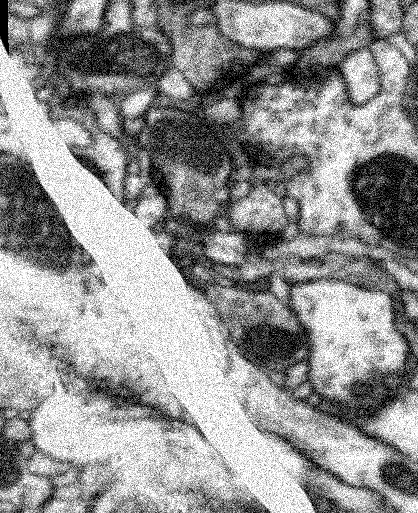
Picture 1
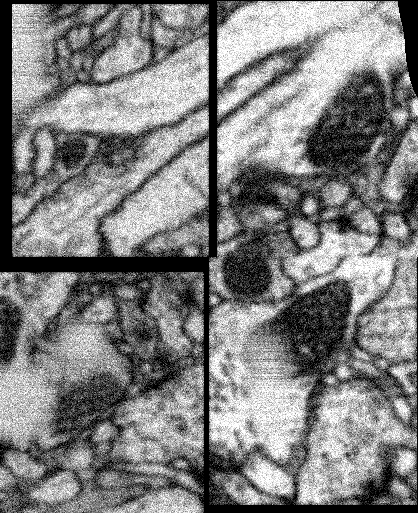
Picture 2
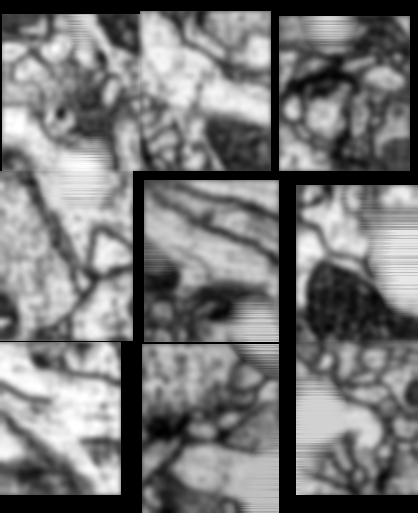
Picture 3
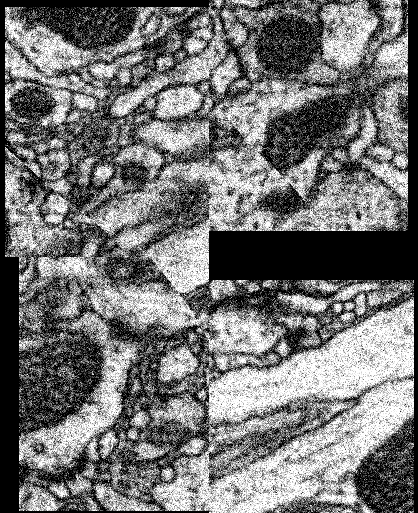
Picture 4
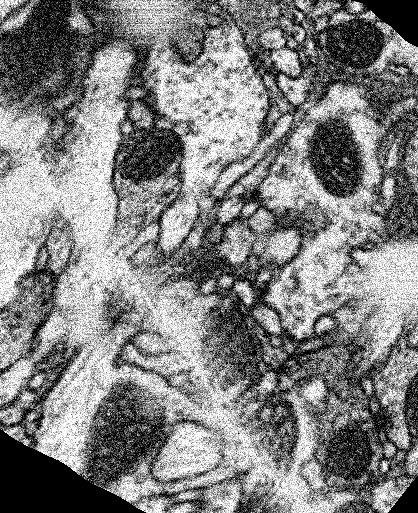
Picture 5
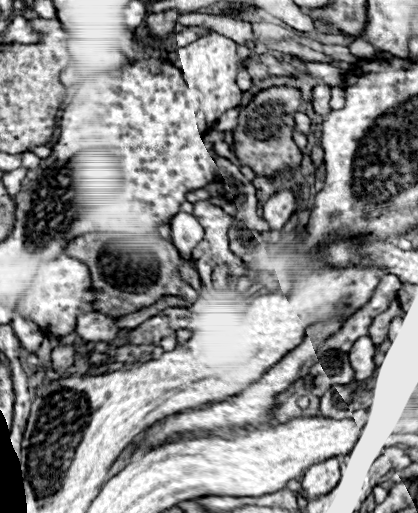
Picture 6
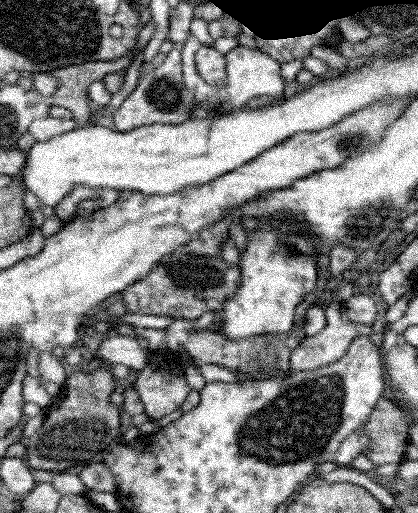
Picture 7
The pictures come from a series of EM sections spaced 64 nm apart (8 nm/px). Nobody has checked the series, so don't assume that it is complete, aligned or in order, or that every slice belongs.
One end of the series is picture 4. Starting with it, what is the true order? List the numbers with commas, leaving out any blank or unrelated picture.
4, 6, 2, 3, 7, 1, 5

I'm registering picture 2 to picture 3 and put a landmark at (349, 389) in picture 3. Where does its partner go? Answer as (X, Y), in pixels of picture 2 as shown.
(46, 83)

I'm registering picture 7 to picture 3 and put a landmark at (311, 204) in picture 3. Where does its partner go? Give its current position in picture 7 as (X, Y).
(362, 323)

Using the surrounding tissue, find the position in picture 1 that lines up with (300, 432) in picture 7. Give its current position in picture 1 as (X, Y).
(402, 191)

